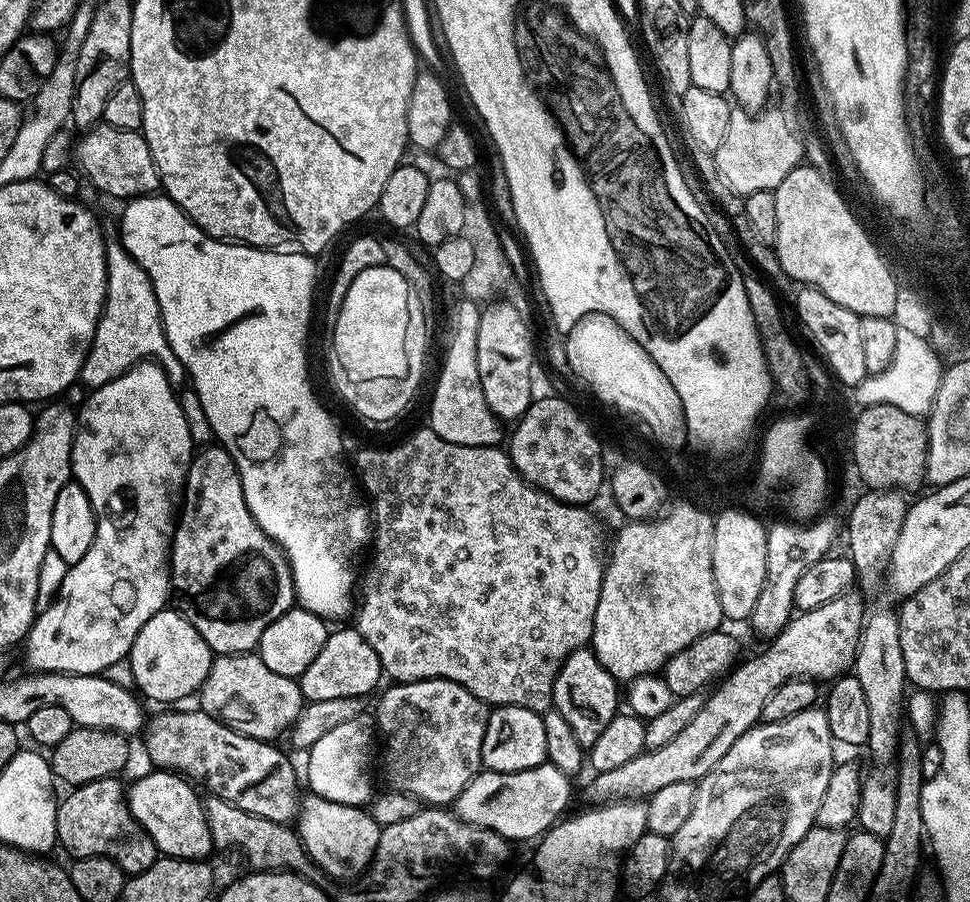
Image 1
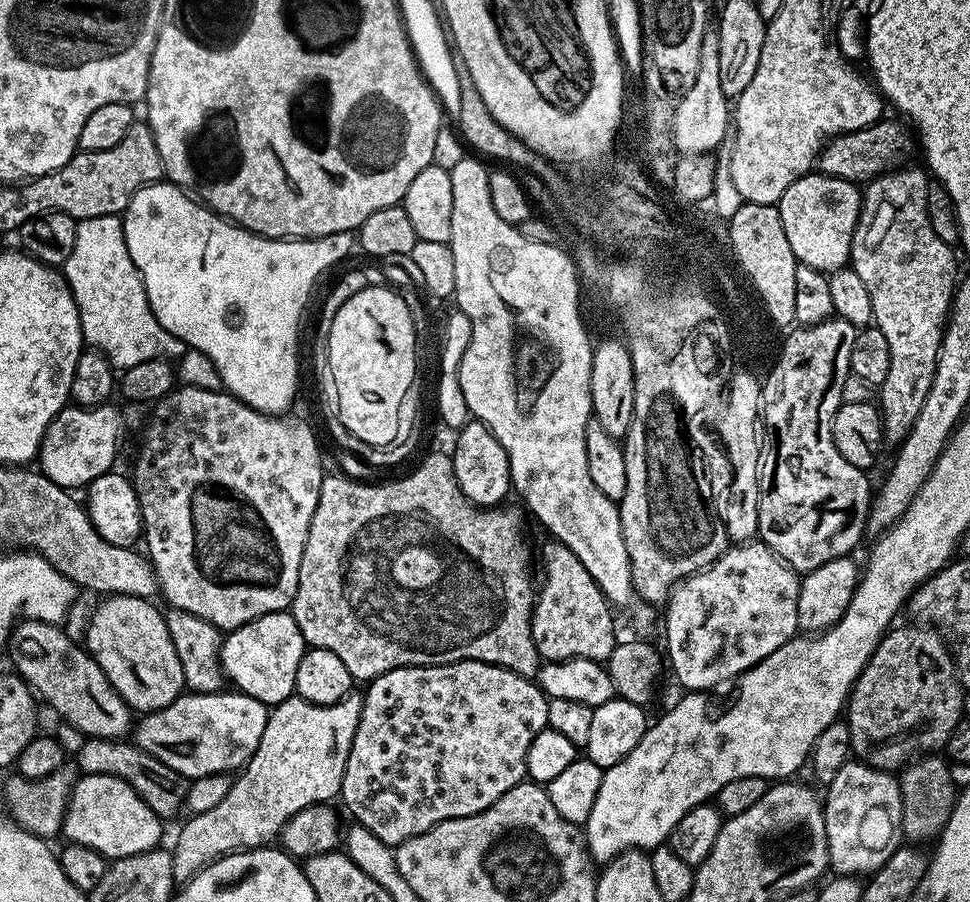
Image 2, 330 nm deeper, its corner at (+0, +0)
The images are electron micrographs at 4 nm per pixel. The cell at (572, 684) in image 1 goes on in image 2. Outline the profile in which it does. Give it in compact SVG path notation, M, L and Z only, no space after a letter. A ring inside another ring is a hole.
M548 543L552 544L544 548L544 585L541 588L539 585L534 600L534 612L538 618L532 621L532 637L541 661L578 658L607 661L618 643L616 624L612 621L613 609L576 555L565 544Z

